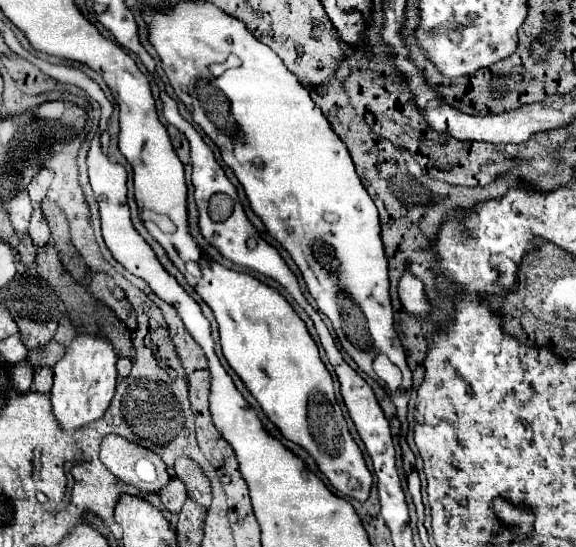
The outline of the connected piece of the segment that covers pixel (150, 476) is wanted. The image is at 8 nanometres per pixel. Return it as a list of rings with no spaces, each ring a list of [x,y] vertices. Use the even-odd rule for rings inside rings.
[[[106,435],[102,439],[100,461],[114,477],[146,493],[158,493],[170,481],[166,465],[156,453],[120,435]]]

